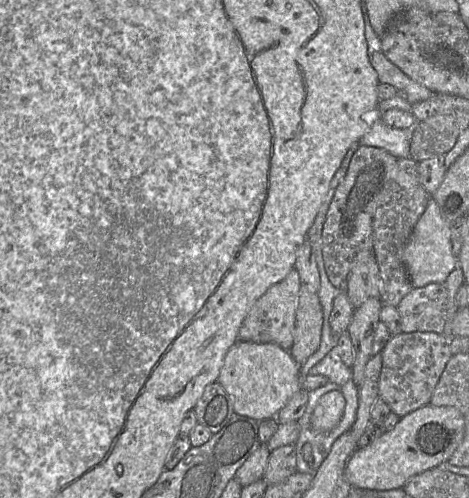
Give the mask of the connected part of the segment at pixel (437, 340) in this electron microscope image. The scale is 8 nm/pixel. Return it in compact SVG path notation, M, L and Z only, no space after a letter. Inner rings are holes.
M412 332L393 335L381 351L382 369L379 379L379 397L391 412L400 418L429 405L434 389L451 353L449 339L434 332Z

